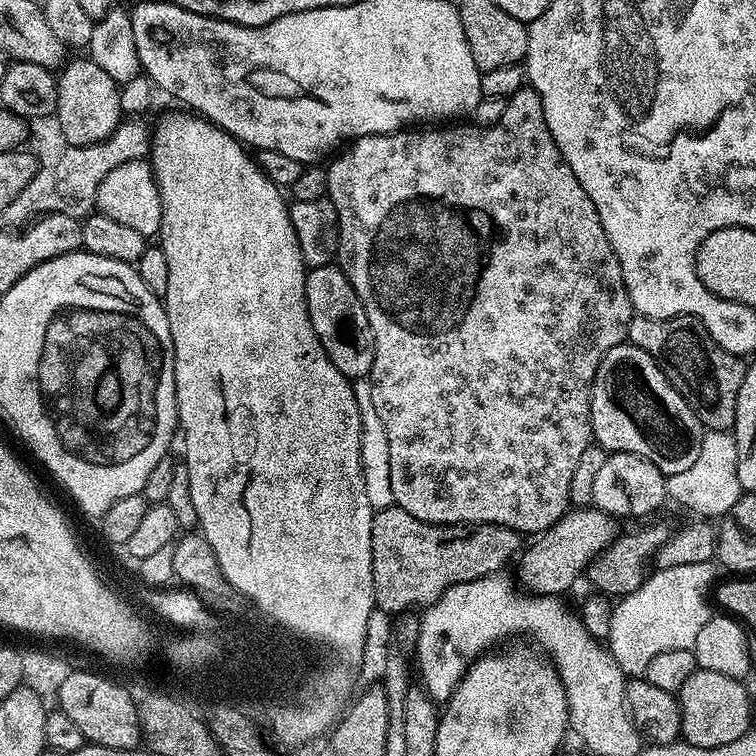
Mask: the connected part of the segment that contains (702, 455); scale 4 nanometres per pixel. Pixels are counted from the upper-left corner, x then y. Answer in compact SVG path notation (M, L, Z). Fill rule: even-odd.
M705 431L702 450L698 450L696 461L688 469L682 470L682 474L667 477L666 483L669 501L677 500L682 507L696 512L692 514L700 518L723 518L742 495L738 482L738 446L735 435L731 431Z

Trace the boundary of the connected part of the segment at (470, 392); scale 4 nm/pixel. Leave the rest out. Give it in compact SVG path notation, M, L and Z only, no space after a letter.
M525 86L525 87L523 87L523 88L520 88L520 89L518 89L518 91L516 91L516 92L515 92L515 94L514 94L514 95L512 95L512 96L510 96L510 97L508 97L508 99L507 99L507 102L508 102L508 105L507 105L507 106L506 106L506 110L505 110L505 111L504 111L504 113L503 113L503 114L502 114L502 118L501 118L501 119L500 119L500 120L499 120L499 122L498 122L498 123L496 123L496 124L495 124L495 125L494 125L494 126L490 126L490 127L489 127L489 128L481 128L481 127L479 127L479 126L477 126L477 125L476 125L476 124L475 124L475 123L472 123L472 122L469 122L469 124L460 124L460 123L464 123L464 122L456 122L456 123L453 123L453 124L452 124L452 125L451 125L451 126L428 126L428 127L425 127L425 128L424 128L424 129L423 129L423 130L401 130L401 131L399 131L399 132L388 132L388 133L387 133L387 134L385 134L385 135L384 135L384 136L362 136L362 137L360 137L360 139L359 139L359 140L354 140L354 141L351 141L351 144L350 144L350 147L349 147L349 148L352 148L352 149L350 149L350 150L349 150L349 152L344 152L344 151L341 151L341 152L340 152L340 153L339 153L339 155L337 155L337 156L336 156L336 157L335 157L335 159L336 159L336 158L337 158L337 160L336 160L336 161L334 161L334 162L333 162L333 164L332 164L332 165L330 165L330 166L329 166L329 165L327 165L327 168L326 168L326 171L327 171L327 173L328 173L328 191L327 191L327 193L326 193L326 199L327 199L327 200L329 200L329 202L331 202L331 203L332 203L332 205L333 205L333 206L334 206L334 210L335 210L335 211L336 211L336 213L337 213L337 214L338 214L338 246L337 246L337 247L336 247L336 255L335 255L335 259L336 259L336 260L337 260L337 261L338 261L338 267L339 267L339 268L341 268L341 269L342 269L342 270L343 270L343 272L344 272L344 273L345 273L345 274L346 274L346 278L347 278L347 279L348 279L348 281L349 281L349 282L350 282L350 286L354 286L354 290L355 290L355 291L356 291L356 293L357 293L357 294L358 294L358 298L359 298L359 299L360 299L360 301L361 301L361 302L362 302L362 306L363 306L363 307L364 307L364 309L365 309L365 310L366 310L366 318L367 318L367 319L368 319L368 321L369 321L369 322L370 322L370 330L371 330L371 331L372 331L372 337L373 337L373 338L374 338L374 362L373 362L373 363L372 363L372 371L371 371L371 372L369 372L369 373L368 373L368 375L367 375L367 377L366 377L366 379L367 379L367 381L368 381L368 385L369 385L369 386L370 386L370 398L371 398L371 399L372 399L372 401L373 401L373 402L374 402L374 410L378 410L378 418L382 418L382 426L383 426L383 427L384 427L384 429L385 429L385 430L386 430L386 442L387 442L387 443L388 443L388 445L389 445L389 446L390 446L390 490L391 490L391 491L392 491L392 498L393 498L393 501L394 501L394 504L395 504L395 507L398 507L398 508L401 508L401 509L402 509L402 510L406 510L406 514L414 514L414 518L418 518L418 519L419 519L419 520L421 520L421 521L422 521L422 522L426 522L426 523L427 523L427 524L497 524L497 525L498 525L498 526L506 526L506 527L507 527L507 528L513 528L513 529L514 529L514 530L515 530L515 531L516 531L516 532L519 532L519 533L521 533L521 534L527 534L527 532L532 532L532 533L531 533L531 534L539 534L539 533L541 533L541 532L544 532L544 531L545 531L545 530L546 530L546 529L548 529L548 528L552 528L552 527L554 527L554 526L555 526L555 524L557 524L557 523L558 523L558 522L559 522L559 521L560 521L560 520L561 520L561 518L562 518L562 517L564 517L564 514L565 514L565 512L567 512L567 511L569 511L569 508L570 508L570 501L569 501L569 499L568 499L568 495L569 495L569 494L570 494L570 478L574 478L574 469L576 469L576 468L577 468L577 467L578 467L578 458L582 458L582 454L583 454L583 452L585 452L585 451L586 451L586 450L587 450L587 448L589 448L589 446L590 446L590 445L591 445L591 444L592 444L592 443L593 443L593 440L594 440L594 437L593 437L593 434L592 434L592 419L591 419L591 418L590 418L590 402L591 402L591 401L592 401L592 379L593 379L593 378L594 378L594 377L596 377L596 375L597 375L597 374L598 374L598 366L599 366L599 365L600 365L600 363L601 363L601 362L602 362L602 358L606 358L606 354L610 354L610 350L614 350L614 346L618 346L618 345L619 345L619 344L623 344L623 343L625 343L625 341L627 341L627 338L628 338L628 327L629 327L629 326L630 326L630 322L631 322L631 321L632 321L632 318L633 318L633 315L634 315L634 309L633 309L633 307L632 307L632 303L631 303L631 302L630 302L630 294L629 294L629 293L628 293L628 291L627 291L627 290L626 290L626 282L625 282L625 281L624 281L624 279L623 279L623 278L622 278L622 266L621 266L621 265L620 265L620 263L619 263L619 262L618 262L618 254L614 254L614 250L613 250L613 249L612 249L612 247L611 247L611 246L610 246L610 238L606 238L606 230L605 230L605 229L604 229L604 227L603 227L603 226L602 226L602 218L598 218L598 210L594 210L594 202L590 202L590 194L586 194L586 190L582 190L582 182L578 182L578 178L574 178L574 170L570 170L570 166L569 166L569 165L568 165L568 163L567 163L567 162L566 162L566 158L562 158L562 154L561 154L561 153L560 153L560 151L559 151L559 150L558 150L558 146L557 146L557 145L556 145L556 143L555 143L555 142L554 142L554 138L553 138L553 137L552 137L552 135L551 135L551 134L550 134L550 126L546 126L546 114L545 114L545 113L544 113L544 111L543 111L543 110L542 110L542 98L538 98L538 94L537 94L537 93L536 93L536 91L535 91L535 90L533 90L533 88L532 88L532 87L530 87L530 86Z

